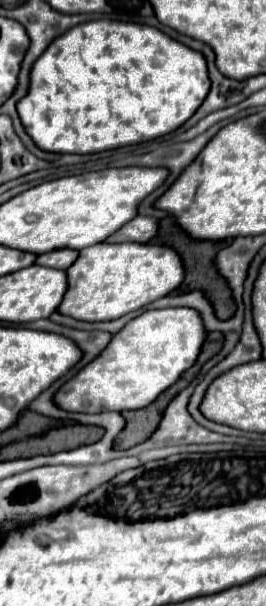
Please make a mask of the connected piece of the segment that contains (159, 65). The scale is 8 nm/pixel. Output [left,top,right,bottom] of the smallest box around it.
[17,20,209,154]

